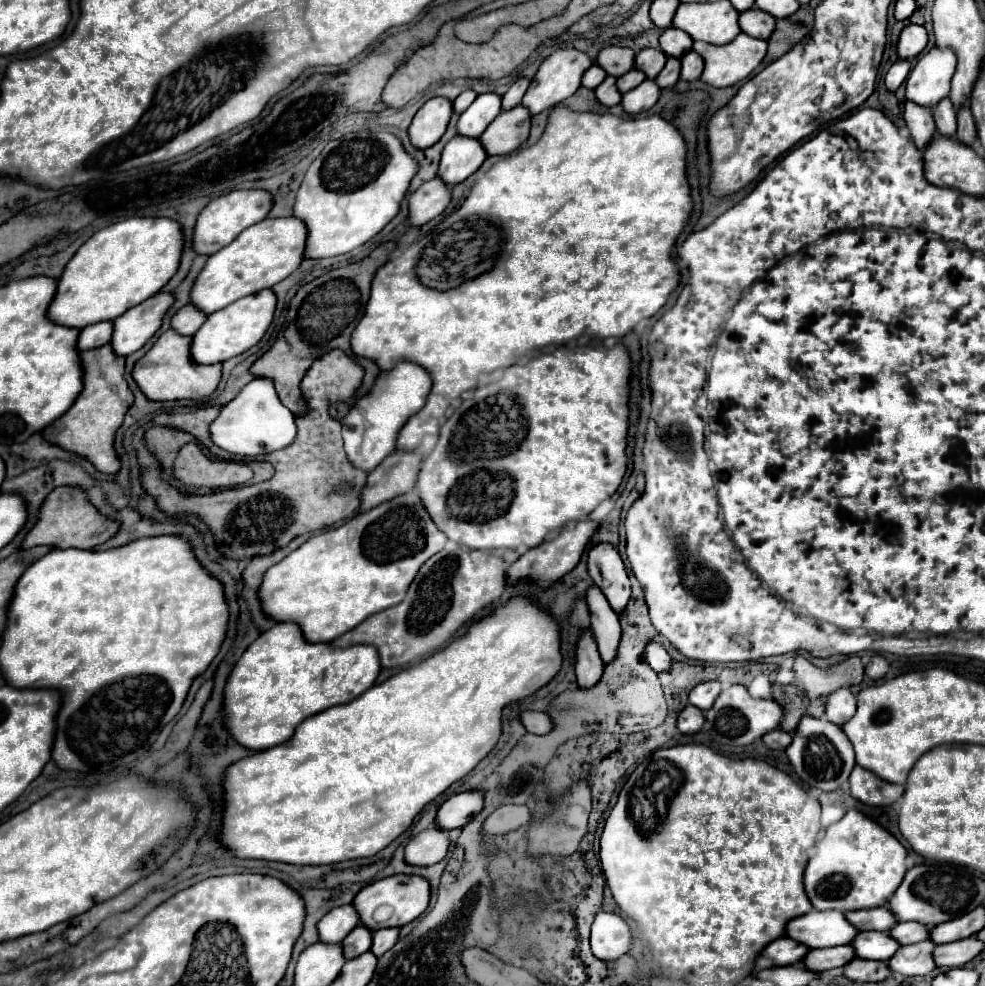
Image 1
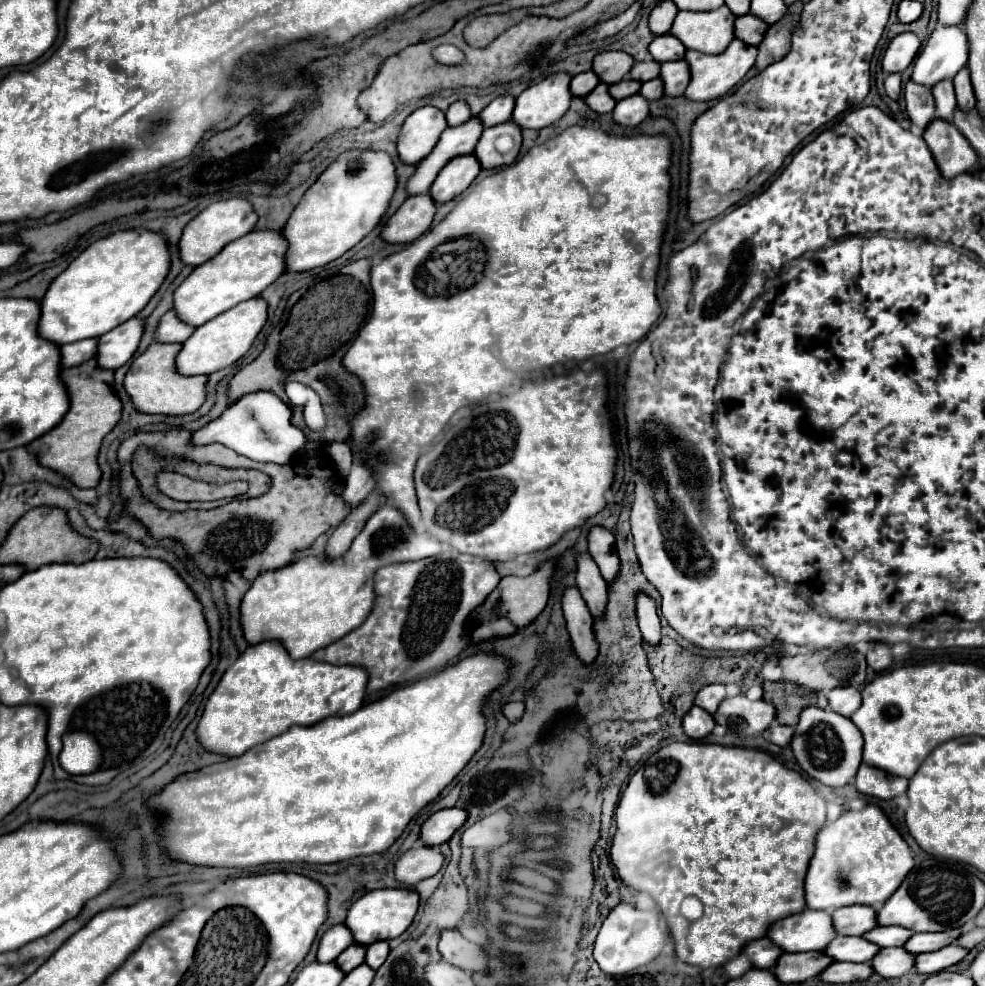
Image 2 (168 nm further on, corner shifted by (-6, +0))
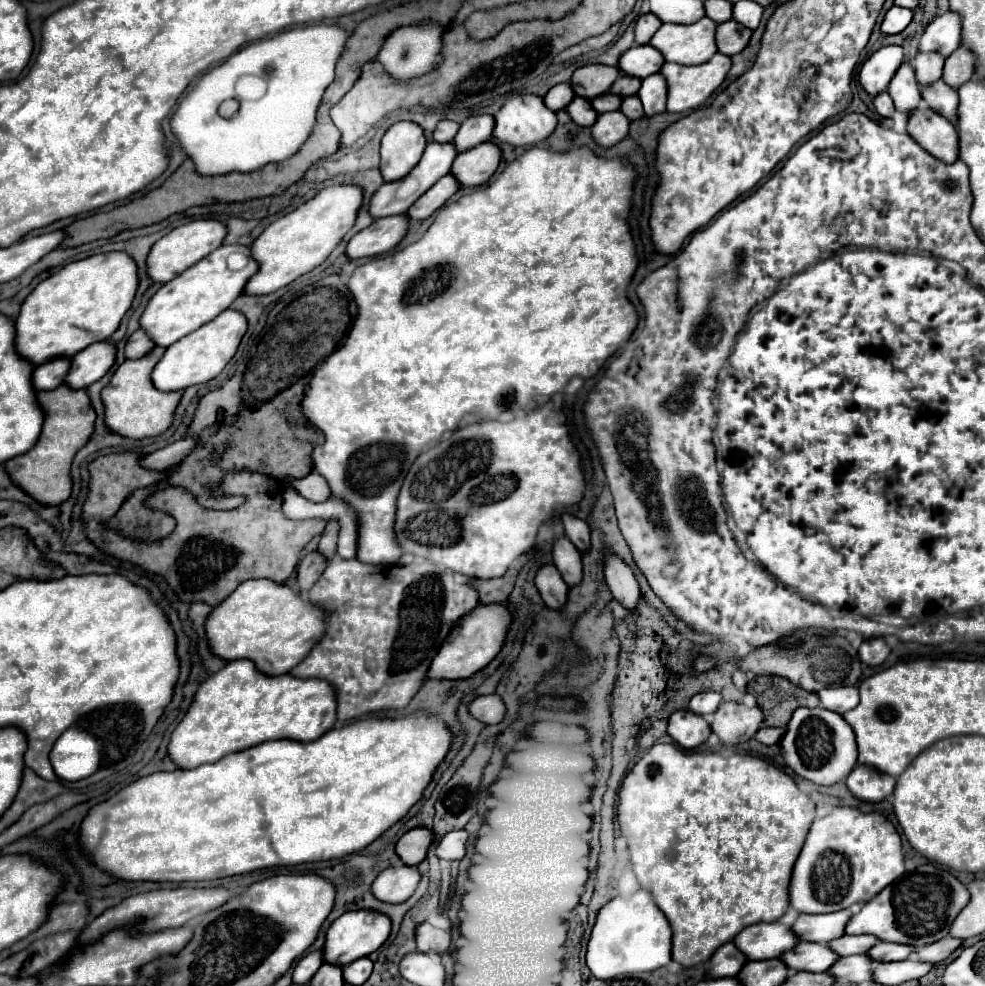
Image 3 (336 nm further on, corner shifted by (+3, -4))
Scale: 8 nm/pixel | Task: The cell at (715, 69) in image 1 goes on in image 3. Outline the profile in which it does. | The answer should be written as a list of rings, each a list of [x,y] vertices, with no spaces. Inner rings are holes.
[[[716,53],[702,65],[664,63],[662,75],[668,81],[668,111],[684,113],[700,107],[726,79],[732,67],[728,55]]]

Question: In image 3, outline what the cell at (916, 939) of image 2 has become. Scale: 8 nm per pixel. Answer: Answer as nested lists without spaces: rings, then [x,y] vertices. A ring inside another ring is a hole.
[[[880,941],[878,947],[874,947],[874,951],[870,951],[868,955],[874,955],[876,961],[904,961],[910,957],[910,953],[914,953],[912,945]]]

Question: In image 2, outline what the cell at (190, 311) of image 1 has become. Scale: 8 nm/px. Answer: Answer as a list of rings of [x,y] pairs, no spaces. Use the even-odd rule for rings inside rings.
[[[167,311],[157,329],[155,329],[155,341],[157,343],[183,343],[193,333],[193,327],[181,323],[173,311]]]

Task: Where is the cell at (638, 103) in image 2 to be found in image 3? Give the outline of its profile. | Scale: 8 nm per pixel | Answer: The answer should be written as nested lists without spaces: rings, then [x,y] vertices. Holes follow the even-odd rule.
[[[608,111],[598,115],[596,123],[592,125],[592,135],[602,147],[612,147],[628,135],[628,125],[630,119],[622,111]]]

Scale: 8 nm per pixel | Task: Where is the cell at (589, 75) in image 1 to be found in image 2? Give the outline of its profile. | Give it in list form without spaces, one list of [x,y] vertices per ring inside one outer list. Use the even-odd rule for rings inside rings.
[[[585,71],[585,73],[579,73],[571,79],[569,91],[573,97],[585,97],[597,87],[597,83],[599,83],[599,79],[593,75],[593,71]]]

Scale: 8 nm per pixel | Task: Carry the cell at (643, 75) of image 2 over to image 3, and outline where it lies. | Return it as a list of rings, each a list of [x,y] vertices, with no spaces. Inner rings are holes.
[[[620,75],[614,85],[610,87],[610,91],[614,91],[616,95],[634,95],[638,89],[640,89],[642,81],[638,77],[632,77],[632,75]]]

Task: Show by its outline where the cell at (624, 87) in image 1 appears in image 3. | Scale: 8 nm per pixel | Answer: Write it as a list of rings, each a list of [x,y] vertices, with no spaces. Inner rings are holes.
[[[604,93],[604,95],[598,95],[598,97],[592,99],[592,107],[598,113],[616,111],[616,109],[620,109],[620,103],[622,103],[622,97],[620,95],[614,95],[614,93]]]

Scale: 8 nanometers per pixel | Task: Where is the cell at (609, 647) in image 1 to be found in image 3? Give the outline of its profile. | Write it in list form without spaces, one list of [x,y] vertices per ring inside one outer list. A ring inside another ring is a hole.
[[[566,537],[558,539],[554,543],[552,555],[554,555],[554,565],[558,567],[562,579],[568,583],[568,587],[580,585],[580,581],[582,581],[582,555],[570,543],[570,539],[566,539]]]

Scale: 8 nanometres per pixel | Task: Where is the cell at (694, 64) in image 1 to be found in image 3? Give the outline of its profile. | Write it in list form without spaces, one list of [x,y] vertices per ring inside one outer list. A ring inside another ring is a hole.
[[[654,73],[650,75],[650,79],[642,81],[642,87],[638,91],[638,97],[644,105],[644,113],[656,115],[666,111],[666,97],[668,97],[668,85],[662,73]]]

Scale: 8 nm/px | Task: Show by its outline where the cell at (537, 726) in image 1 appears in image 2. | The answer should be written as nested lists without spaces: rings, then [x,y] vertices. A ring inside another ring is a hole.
[[[517,701],[517,703],[505,703],[505,705],[501,707],[501,713],[503,713],[511,723],[517,723],[517,721],[521,719],[521,715],[523,715],[523,703],[521,703],[521,701]]]

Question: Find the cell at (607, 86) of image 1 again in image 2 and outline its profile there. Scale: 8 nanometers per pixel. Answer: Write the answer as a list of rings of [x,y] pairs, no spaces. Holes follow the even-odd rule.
[[[599,83],[587,97],[585,97],[585,103],[597,111],[597,113],[611,113],[613,107],[615,107],[615,99],[611,99],[609,95],[609,85],[605,83]]]

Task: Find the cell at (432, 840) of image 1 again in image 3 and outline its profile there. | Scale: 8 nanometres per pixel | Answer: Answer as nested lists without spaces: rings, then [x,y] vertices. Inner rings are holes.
[[[400,863],[398,867],[384,869],[372,883],[372,893],[386,903],[402,903],[416,891],[422,875],[418,867]]]

